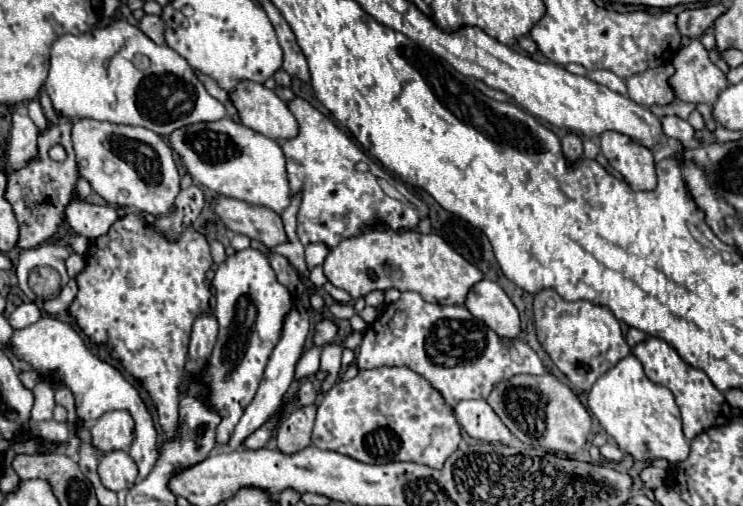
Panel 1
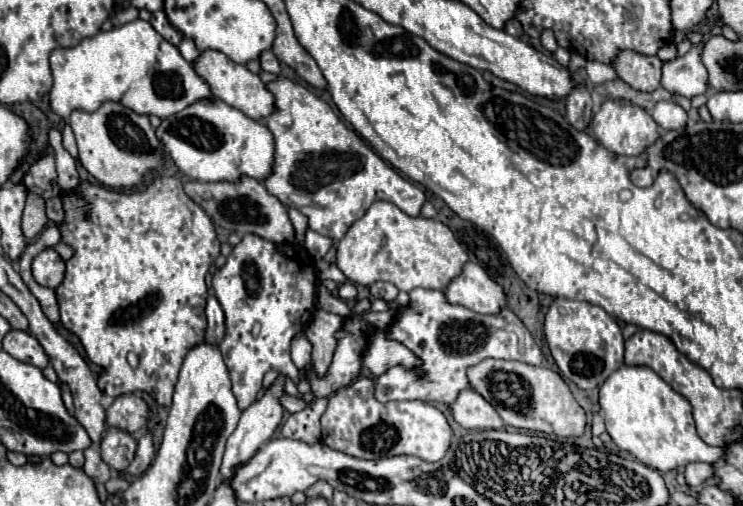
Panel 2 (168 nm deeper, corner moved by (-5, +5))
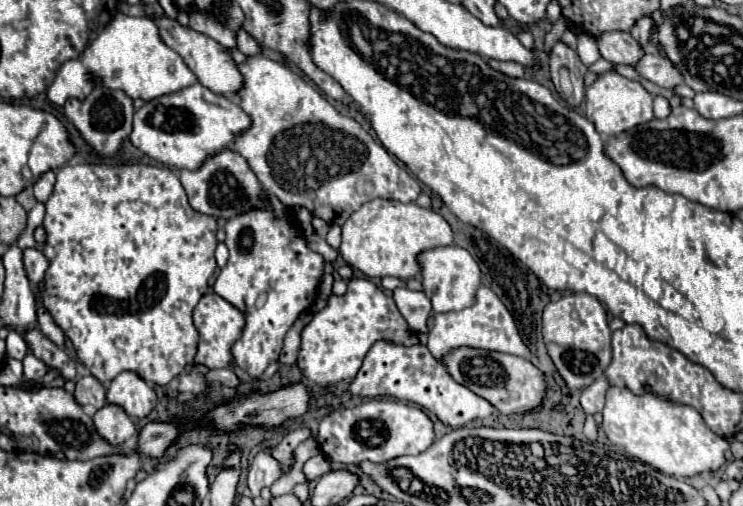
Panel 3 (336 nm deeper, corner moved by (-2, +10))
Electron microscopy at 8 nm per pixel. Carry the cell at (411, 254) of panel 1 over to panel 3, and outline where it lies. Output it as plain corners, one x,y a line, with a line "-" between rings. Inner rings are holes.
375,198
365,202
357,212
353,212
343,224
341,256
343,260
361,270
365,276
397,276
409,280
419,274
417,254
437,246
449,246
453,242
453,232
443,216
433,210
421,208
415,202
403,204
397,200

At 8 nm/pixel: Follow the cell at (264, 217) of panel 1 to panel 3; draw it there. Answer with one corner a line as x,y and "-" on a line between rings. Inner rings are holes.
229,148
207,158
207,162
203,162
203,166
199,166
197,170
181,170
179,178
181,178
181,184
187,192
187,196
189,196
189,204
195,210
215,216
215,218
229,220
237,214
251,210
251,208
265,206
265,200
261,198
263,186
259,184
257,176
249,168
247,160

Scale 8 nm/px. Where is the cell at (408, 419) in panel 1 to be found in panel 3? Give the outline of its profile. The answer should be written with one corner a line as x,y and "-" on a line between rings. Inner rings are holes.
371,398
355,408
335,410
333,414
325,416
319,424
317,442
321,452
335,464
335,466
355,466
363,460
369,462
389,462
391,458
419,454
425,452
435,440
433,424
429,416
407,402
389,400
389,398

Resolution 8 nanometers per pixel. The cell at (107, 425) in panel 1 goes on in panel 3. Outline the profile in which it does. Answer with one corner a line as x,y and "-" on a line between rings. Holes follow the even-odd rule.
127,370
109,384
107,402
123,406
131,418
145,418
155,408
157,394
139,374

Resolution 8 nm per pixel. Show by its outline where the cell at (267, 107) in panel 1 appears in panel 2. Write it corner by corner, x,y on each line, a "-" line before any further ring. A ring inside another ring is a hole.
204,51
200,55
200,59
194,63
194,69
200,77
206,79
206,83
210,85
216,99
236,107
238,111
242,111
250,119
260,121
260,119
266,119
268,115
272,115
276,111
274,95
268,91
266,83
262,83
262,79
256,73
248,71
244,65
238,65
238,63
230,61
226,55
218,53
218,51

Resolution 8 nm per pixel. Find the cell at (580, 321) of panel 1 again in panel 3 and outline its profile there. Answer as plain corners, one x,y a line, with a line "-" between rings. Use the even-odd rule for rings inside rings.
577,292
577,294
567,294
557,302
549,302
543,310
543,338
557,372
571,390
583,390
589,384
593,384
599,376
603,376
605,368
611,362
611,330
607,326
607,312
601,306
601,302
591,294

